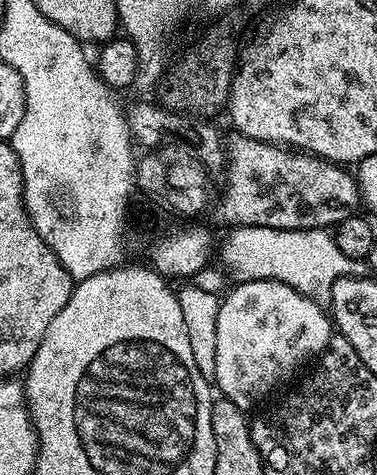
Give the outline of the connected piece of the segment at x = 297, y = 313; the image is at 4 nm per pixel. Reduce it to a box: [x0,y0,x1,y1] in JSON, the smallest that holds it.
[215,279,334,412]

